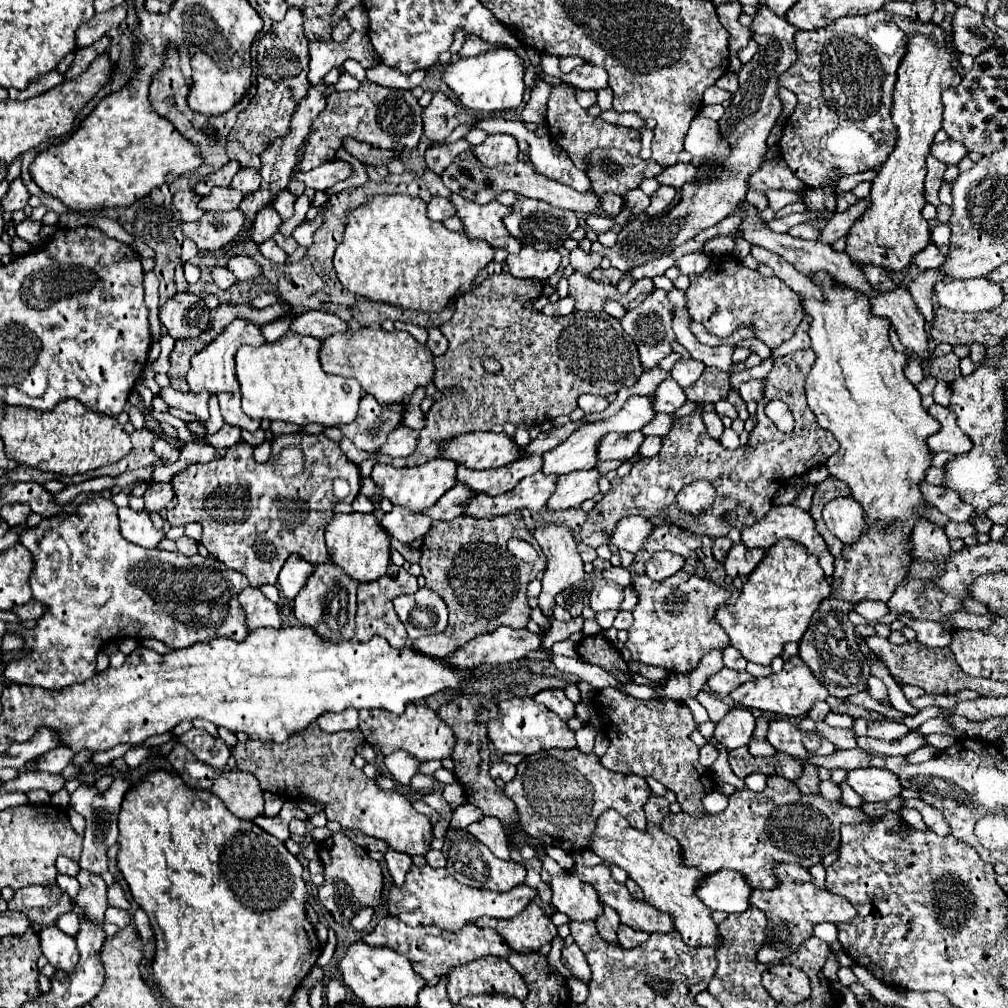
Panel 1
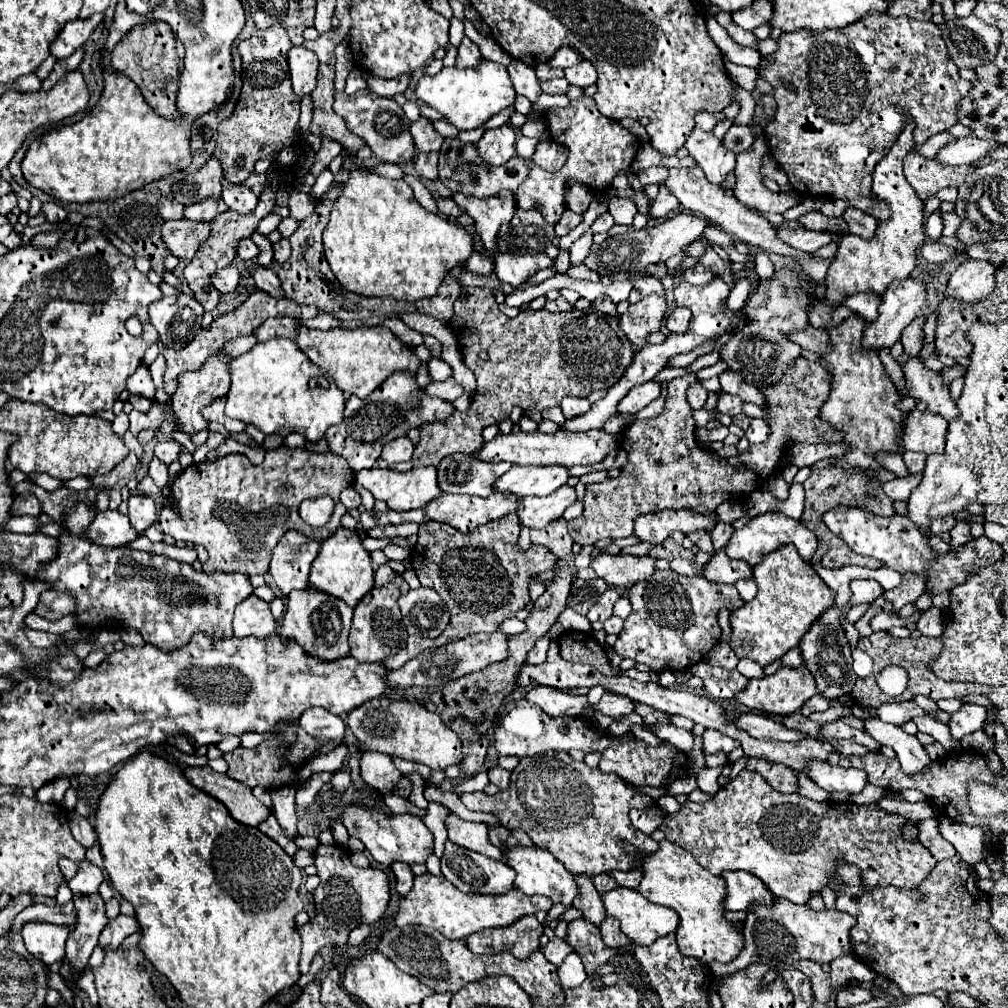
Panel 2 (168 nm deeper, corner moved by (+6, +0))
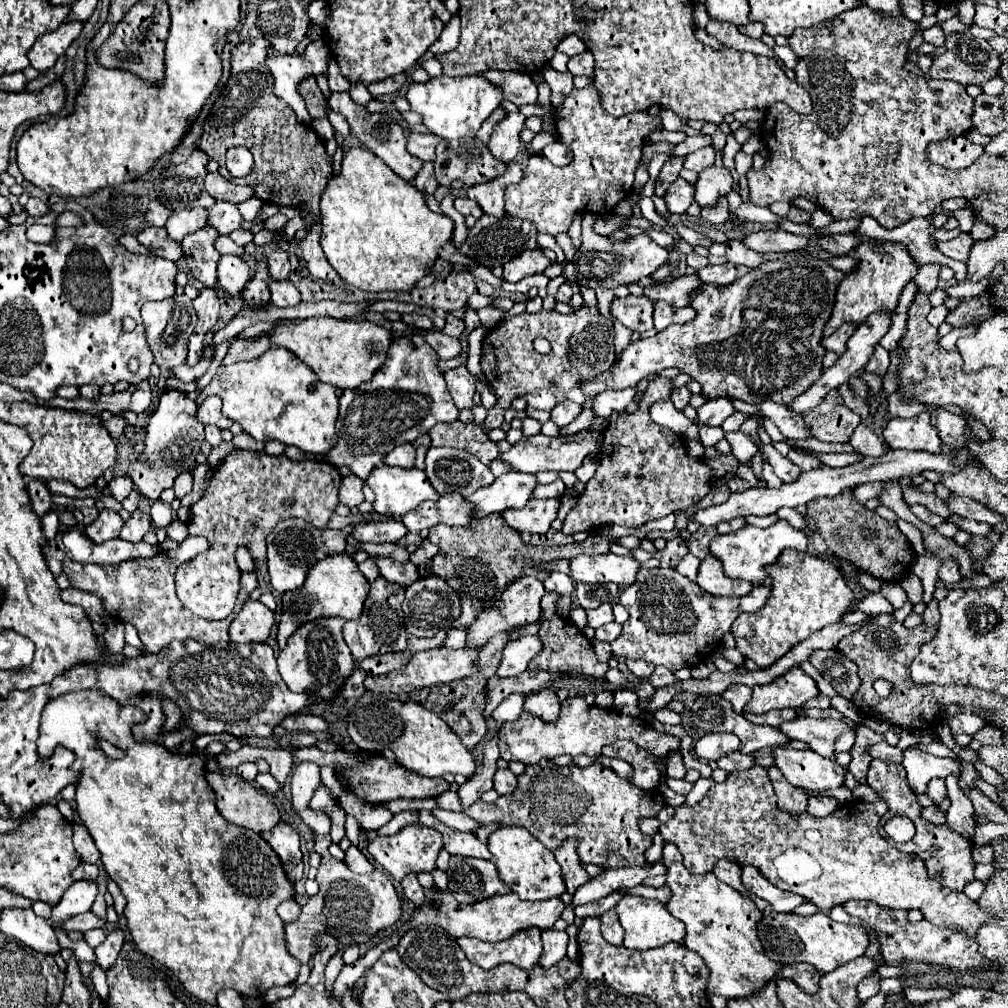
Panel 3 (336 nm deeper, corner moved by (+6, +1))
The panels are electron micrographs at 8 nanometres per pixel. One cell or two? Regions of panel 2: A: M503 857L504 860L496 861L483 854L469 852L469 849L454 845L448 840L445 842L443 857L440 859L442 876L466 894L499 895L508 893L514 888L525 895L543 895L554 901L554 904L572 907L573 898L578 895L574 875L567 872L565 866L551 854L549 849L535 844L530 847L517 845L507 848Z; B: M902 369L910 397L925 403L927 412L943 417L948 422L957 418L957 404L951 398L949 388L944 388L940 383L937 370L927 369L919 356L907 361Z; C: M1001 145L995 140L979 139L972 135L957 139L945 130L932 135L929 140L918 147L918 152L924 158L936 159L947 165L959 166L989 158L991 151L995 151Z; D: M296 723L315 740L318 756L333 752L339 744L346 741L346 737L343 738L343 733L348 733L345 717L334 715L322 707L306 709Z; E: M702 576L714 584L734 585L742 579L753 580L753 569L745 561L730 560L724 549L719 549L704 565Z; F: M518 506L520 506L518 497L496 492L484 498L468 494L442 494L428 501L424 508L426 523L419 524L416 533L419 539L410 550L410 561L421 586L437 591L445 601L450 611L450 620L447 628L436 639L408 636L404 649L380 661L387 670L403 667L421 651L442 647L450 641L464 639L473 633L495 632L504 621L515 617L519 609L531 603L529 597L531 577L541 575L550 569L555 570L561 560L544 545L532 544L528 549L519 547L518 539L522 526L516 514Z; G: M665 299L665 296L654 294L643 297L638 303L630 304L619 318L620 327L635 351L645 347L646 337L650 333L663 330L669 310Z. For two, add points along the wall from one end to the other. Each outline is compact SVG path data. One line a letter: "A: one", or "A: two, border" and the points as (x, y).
A: two, border (504, 860), (513, 871), (512, 884), (514, 887)
B: one
C: two, border (956, 139), (949, 141), (943, 146), (935, 155), (936, 158)
D: one
E: one
F: two, border (515, 512), (507, 512), (477, 526), (471, 532), (462, 532), (438, 520), (426, 520)
G: one

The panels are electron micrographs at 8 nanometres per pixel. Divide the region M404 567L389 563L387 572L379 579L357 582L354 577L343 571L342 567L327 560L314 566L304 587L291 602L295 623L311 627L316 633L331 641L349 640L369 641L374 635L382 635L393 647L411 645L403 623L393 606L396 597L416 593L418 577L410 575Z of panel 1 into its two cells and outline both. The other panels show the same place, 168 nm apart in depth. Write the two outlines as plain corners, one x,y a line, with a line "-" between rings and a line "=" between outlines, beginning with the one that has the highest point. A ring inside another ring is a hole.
327,560
314,566
304,587
291,602
295,623
311,627
316,633
331,641
354,638
356,629
357,591
359,582
342,567
=
389,563
387,572
375,581
359,582
357,591
356,629
354,639
360,642
369,641
374,635
382,635
393,647
401,648
411,645
403,623
393,606
396,597
416,593
418,590
418,577
410,575
404,567

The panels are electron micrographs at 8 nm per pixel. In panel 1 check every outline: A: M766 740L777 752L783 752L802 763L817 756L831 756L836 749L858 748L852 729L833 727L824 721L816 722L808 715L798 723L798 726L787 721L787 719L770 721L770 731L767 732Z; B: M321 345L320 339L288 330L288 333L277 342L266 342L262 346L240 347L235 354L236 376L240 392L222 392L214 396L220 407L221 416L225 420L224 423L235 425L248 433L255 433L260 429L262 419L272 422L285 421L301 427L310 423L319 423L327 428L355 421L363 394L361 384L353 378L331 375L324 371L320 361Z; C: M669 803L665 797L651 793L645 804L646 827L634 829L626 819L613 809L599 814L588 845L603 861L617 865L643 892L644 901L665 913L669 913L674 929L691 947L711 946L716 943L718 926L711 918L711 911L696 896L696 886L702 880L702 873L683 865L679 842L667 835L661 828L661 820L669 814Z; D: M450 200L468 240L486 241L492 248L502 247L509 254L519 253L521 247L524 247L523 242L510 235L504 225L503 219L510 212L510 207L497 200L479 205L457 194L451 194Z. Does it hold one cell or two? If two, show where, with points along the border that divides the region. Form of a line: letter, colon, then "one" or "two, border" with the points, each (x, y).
A: two, border (797, 728), (818, 732), (836, 748)
B: two, border (240, 392), (242, 410), (247, 415), (260, 421)
C: one
D: one

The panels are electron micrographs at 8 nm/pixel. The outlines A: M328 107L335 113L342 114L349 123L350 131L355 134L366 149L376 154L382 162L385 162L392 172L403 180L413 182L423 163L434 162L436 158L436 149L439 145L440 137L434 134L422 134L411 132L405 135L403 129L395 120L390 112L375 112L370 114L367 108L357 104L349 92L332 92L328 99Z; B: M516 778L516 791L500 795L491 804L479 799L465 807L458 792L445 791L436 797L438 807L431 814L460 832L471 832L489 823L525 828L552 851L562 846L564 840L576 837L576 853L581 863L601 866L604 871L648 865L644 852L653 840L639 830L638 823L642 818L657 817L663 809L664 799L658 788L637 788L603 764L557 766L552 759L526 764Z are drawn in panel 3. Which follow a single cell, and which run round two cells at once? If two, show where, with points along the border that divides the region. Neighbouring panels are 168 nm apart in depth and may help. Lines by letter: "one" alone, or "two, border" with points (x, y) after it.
A: two, border (406, 136), (406, 149), (422, 163)
B: two, border (438, 807), (453, 811), (463, 811), (482, 824)

